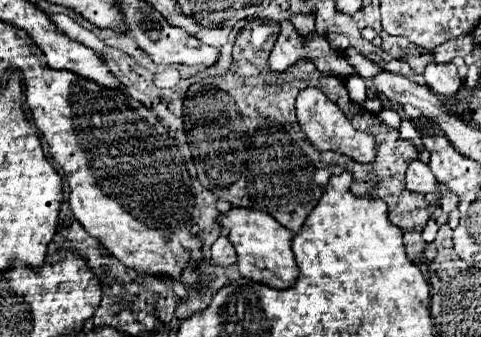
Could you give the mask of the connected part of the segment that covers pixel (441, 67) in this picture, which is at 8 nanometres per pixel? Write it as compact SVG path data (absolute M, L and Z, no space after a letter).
M430 61L424 69L424 81L434 93L444 97L454 97L460 89L460 77L454 63L434 63Z

